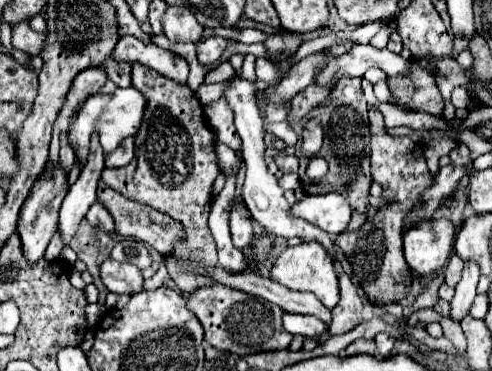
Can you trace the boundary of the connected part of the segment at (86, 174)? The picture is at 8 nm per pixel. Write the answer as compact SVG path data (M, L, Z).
M97 136L91 140L89 148L89 160L81 168L79 180L69 188L61 210L59 210L59 234L61 234L61 258L77 258L75 250L71 248L71 238L77 232L79 222L85 218L89 206L97 200L97 182L101 178L101 172L105 168L105 156L101 150L101 144L97 142Z

